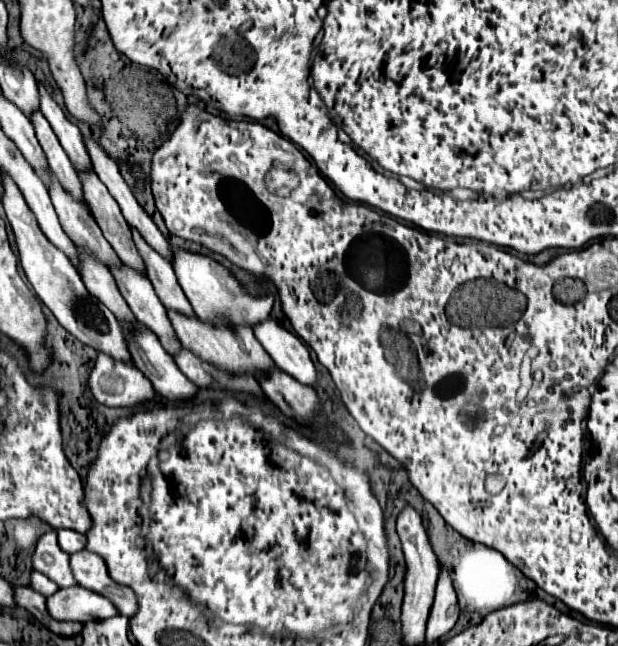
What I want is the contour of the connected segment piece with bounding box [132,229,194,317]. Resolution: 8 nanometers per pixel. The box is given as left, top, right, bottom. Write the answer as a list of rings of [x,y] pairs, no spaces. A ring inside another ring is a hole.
[[[132,229],[134,235],[134,243],[146,263],[148,269],[148,279],[154,285],[154,291],[158,295],[158,299],[164,303],[164,307],[168,309],[178,309],[180,313],[186,313],[188,317],[194,317],[192,305],[190,301],[186,301],[186,295],[182,293],[182,287],[178,287],[178,279],[174,277],[174,269],[172,265],[160,257],[146,241],[142,241],[140,233],[136,229]]]

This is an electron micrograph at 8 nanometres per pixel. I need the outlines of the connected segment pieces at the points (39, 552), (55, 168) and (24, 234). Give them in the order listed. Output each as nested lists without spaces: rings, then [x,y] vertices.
[[[50,531],[40,537],[32,563],[34,563],[36,571],[44,573],[52,581],[56,581],[60,587],[74,587],[78,583],[72,575],[68,559],[70,559],[70,555],[64,553],[56,541],[56,531]]]
[[[36,111],[32,115],[32,125],[34,125],[36,137],[48,157],[48,165],[50,165],[54,177],[60,181],[60,185],[64,185],[64,189],[72,197],[78,197],[78,201],[82,201],[82,181],[78,181],[78,173],[76,173],[74,165],[70,165],[70,159],[66,157],[62,145],[58,145],[58,137],[54,137],[50,123],[46,121],[46,117],[42,117],[40,111]]]
[[[4,175],[2,203],[4,203],[6,217],[16,235],[22,269],[24,269],[30,285],[34,287],[34,293],[38,295],[38,299],[54,313],[58,323],[68,333],[72,333],[78,341],[82,341],[84,345],[90,345],[92,349],[102,351],[110,357],[118,357],[118,361],[132,361],[130,351],[126,349],[126,337],[122,337],[122,327],[120,327],[118,319],[96,297],[90,297],[90,293],[86,293],[86,287],[82,285],[82,279],[78,277],[76,269],[70,265],[68,257],[44,237],[44,233],[38,229],[38,223],[34,221],[34,213],[30,213],[30,207],[26,205],[22,193],[14,185],[14,181],[6,175]]]

